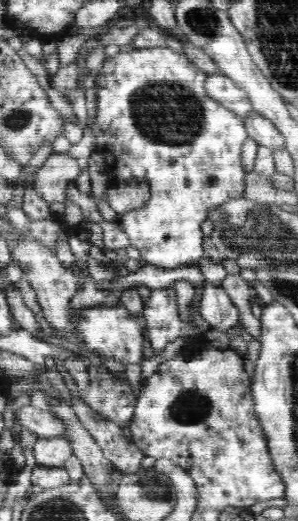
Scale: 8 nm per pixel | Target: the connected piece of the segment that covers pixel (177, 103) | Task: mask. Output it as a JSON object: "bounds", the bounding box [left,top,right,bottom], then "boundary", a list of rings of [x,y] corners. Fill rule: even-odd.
{"bounds":[85,47,247,270],"boundary":[[[154,47],[145,49],[134,49],[129,53],[120,53],[118,56],[110,57],[104,61],[102,69],[98,72],[98,76],[102,76],[104,87],[96,91],[96,115],[94,119],[86,119],[85,127],[88,128],[95,137],[96,150],[105,156],[104,162],[108,170],[108,177],[114,181],[134,181],[134,179],[142,179],[149,183],[150,197],[142,207],[126,212],[124,217],[125,232],[128,234],[130,245],[137,248],[144,257],[147,265],[156,266],[166,270],[173,270],[182,266],[196,264],[198,259],[204,255],[204,240],[200,225],[208,219],[208,213],[216,207],[221,207],[224,201],[241,197],[245,190],[244,179],[246,171],[241,165],[242,145],[246,138],[247,129],[244,119],[236,112],[230,111],[220,104],[220,102],[208,96],[205,89],[205,82],[208,77],[206,72],[196,67],[188,61],[188,57],[182,53],[175,53],[168,47]]]}

